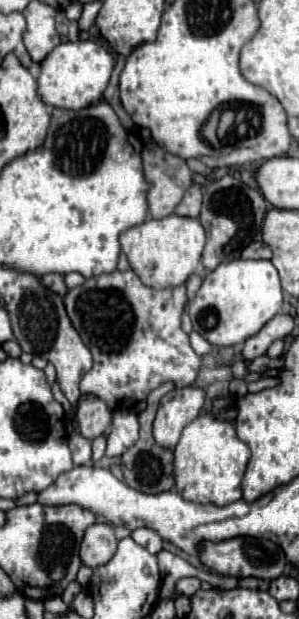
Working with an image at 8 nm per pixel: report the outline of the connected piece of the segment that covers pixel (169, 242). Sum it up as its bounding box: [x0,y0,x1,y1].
[120,215,204,289]

